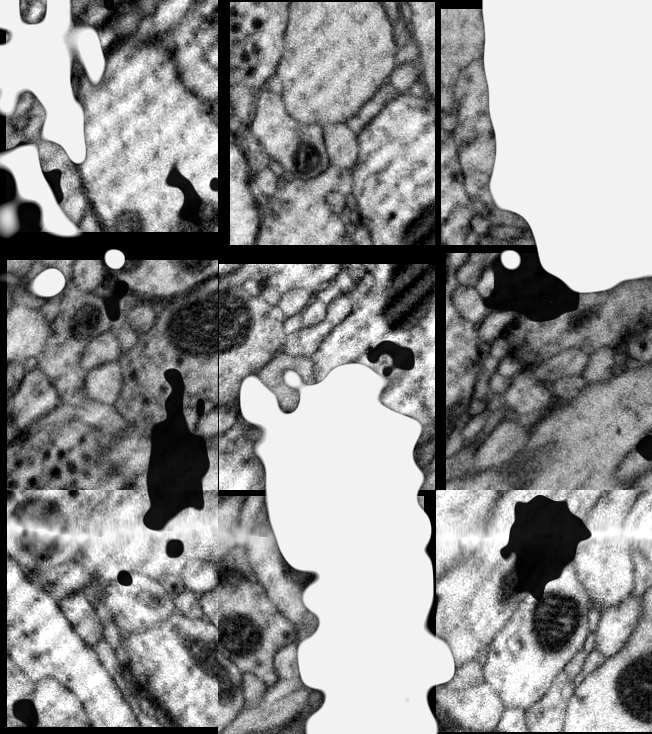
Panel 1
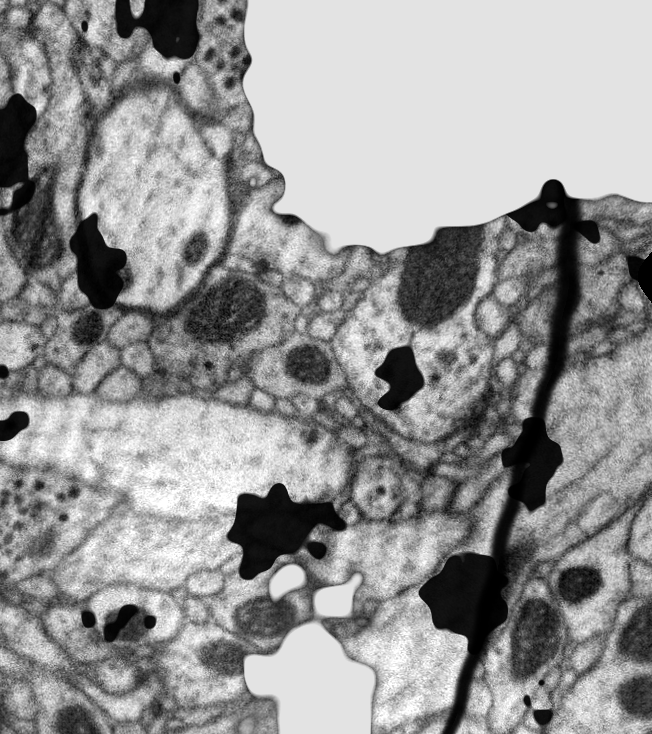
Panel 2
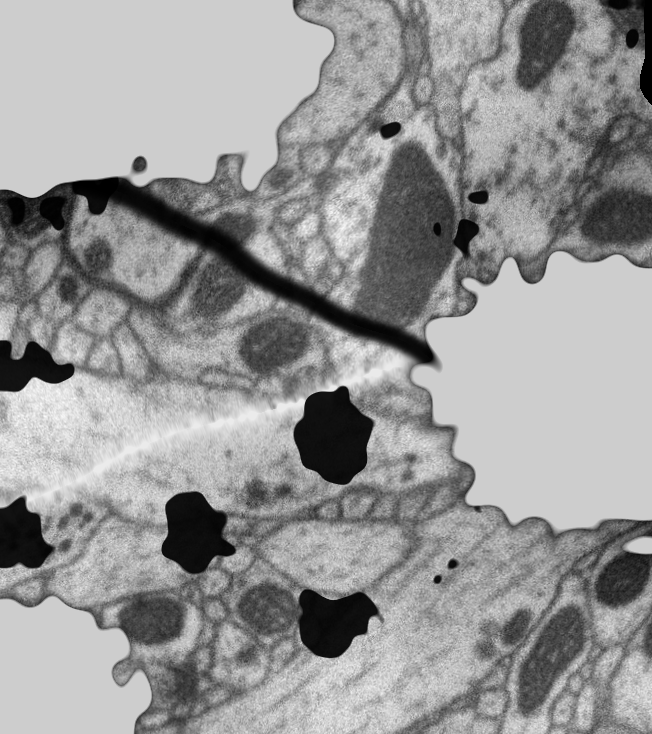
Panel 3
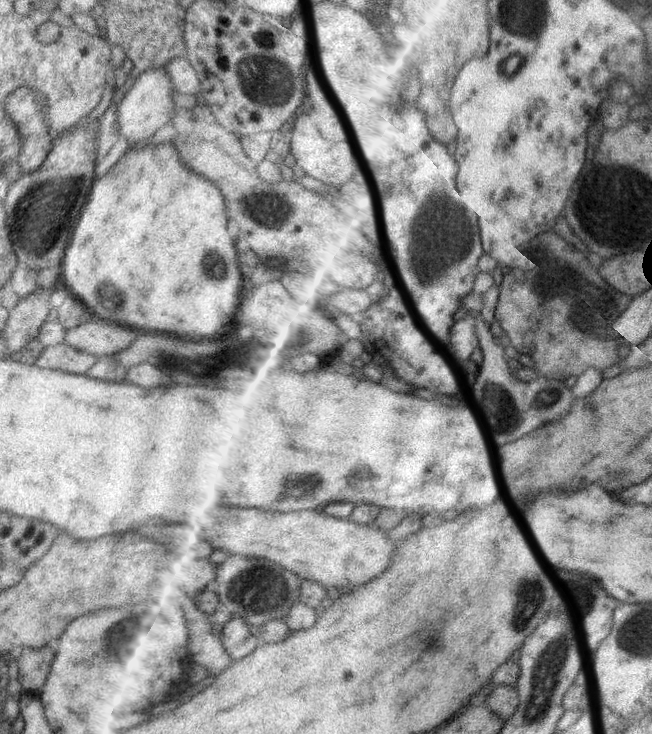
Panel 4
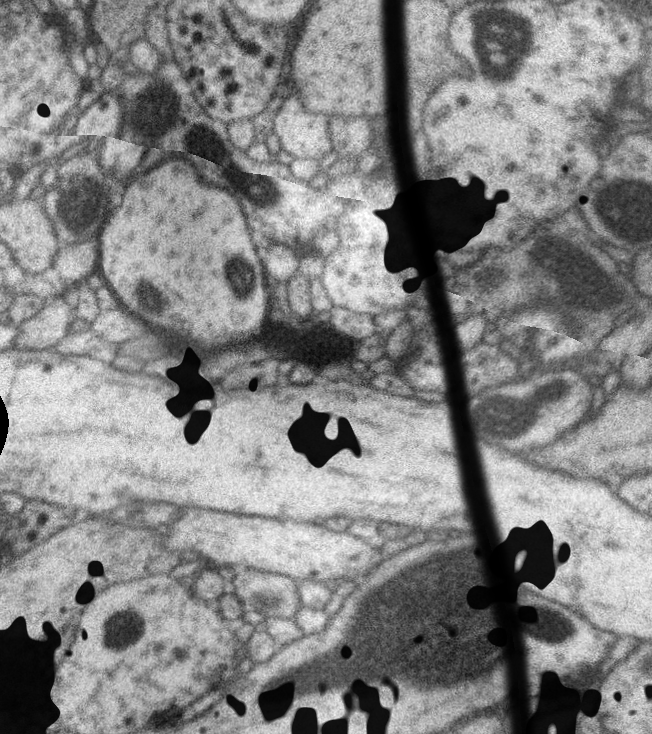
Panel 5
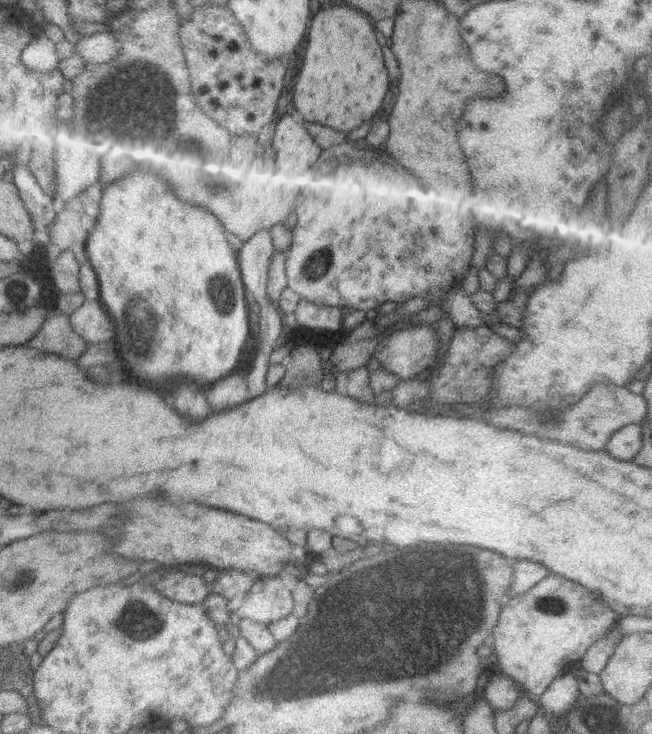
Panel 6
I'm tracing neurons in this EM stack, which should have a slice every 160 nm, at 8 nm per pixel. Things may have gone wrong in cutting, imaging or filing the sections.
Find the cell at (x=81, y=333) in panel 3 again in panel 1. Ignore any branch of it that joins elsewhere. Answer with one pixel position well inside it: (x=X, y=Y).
(x=108, y=347)

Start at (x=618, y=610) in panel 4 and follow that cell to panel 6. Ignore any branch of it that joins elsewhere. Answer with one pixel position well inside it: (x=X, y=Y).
(x=641, y=659)

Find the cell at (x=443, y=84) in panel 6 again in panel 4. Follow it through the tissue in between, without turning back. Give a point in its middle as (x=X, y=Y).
(x=453, y=22)

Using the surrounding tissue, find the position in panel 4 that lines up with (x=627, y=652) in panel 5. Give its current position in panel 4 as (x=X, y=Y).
(x=623, y=622)

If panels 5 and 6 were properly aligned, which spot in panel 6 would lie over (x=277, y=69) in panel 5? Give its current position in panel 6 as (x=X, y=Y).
(x=281, y=82)

